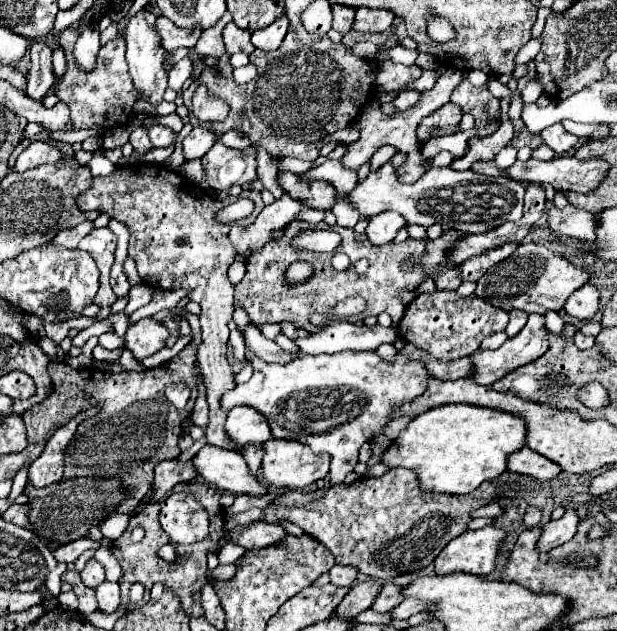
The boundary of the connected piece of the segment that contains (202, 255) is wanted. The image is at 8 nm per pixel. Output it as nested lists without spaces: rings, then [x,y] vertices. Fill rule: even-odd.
[[[134,163],[118,165],[112,175],[96,177],[92,189],[82,193],[78,207],[82,211],[100,211],[128,225],[133,234],[128,243],[128,255],[136,261],[138,275],[148,285],[180,285],[180,287],[156,287],[156,289],[192,289],[188,299],[200,303],[202,343],[198,347],[198,363],[208,389],[210,421],[206,427],[206,439],[210,445],[236,449],[226,433],[224,421],[228,413],[220,409],[220,397],[234,387],[234,373],[228,367],[228,321],[234,307],[234,285],[228,279],[228,267],[234,263],[237,251],[228,238],[228,231],[216,221],[216,213],[226,207],[228,201],[218,201],[198,185],[192,185],[182,175],[168,171],[162,165]]]

